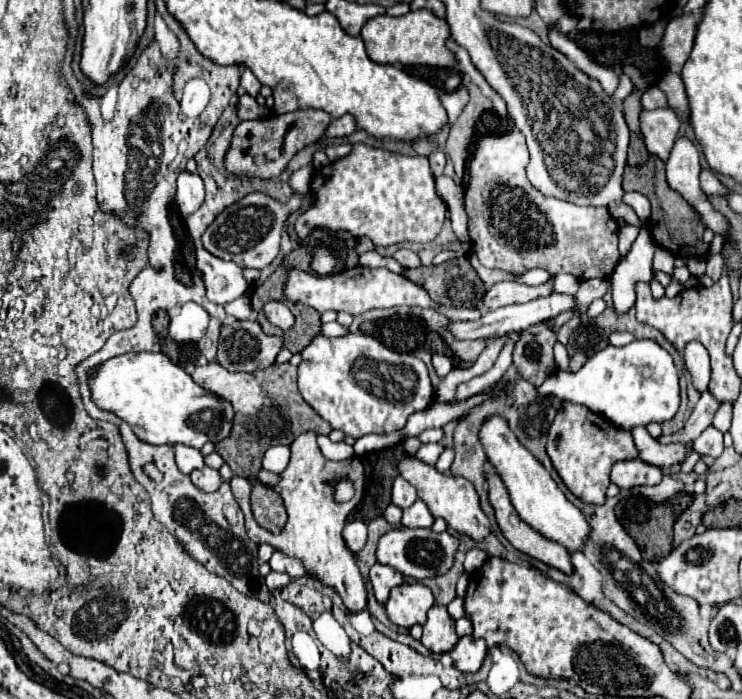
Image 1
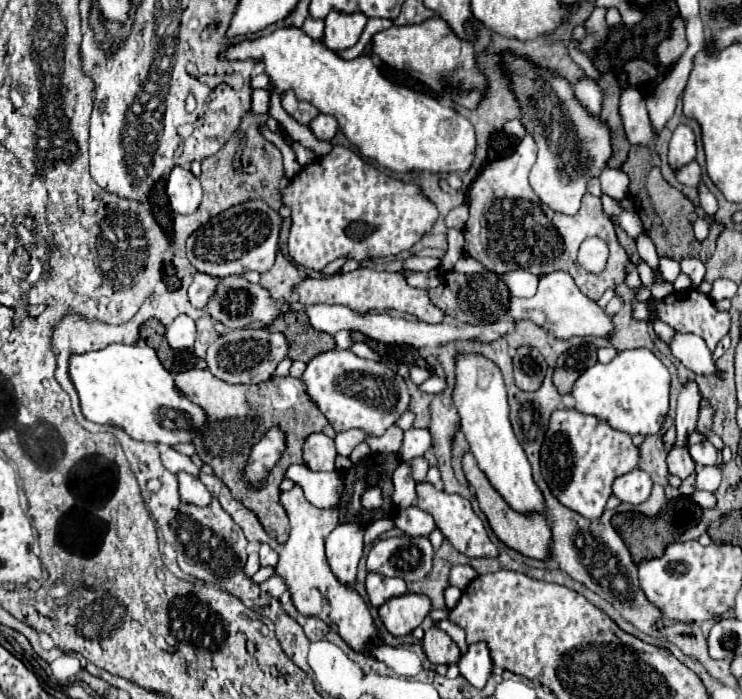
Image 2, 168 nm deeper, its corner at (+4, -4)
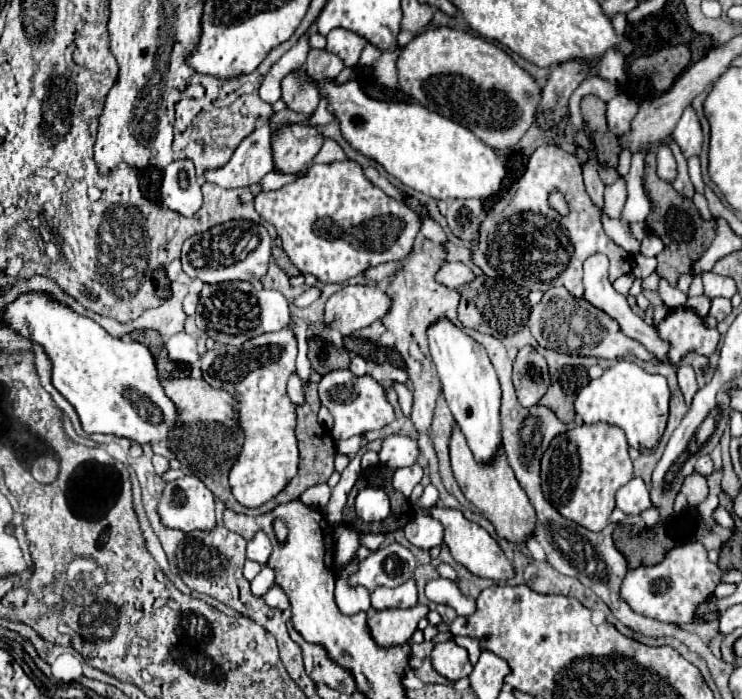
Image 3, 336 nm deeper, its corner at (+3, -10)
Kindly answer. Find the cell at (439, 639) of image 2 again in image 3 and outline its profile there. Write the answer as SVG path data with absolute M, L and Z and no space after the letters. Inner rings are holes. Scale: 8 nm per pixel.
M453 640L435 644L433 652L431 652L431 662L433 668L445 676L447 680L459 680L459 678L467 678L473 670L469 658L467 658L467 650L457 646Z

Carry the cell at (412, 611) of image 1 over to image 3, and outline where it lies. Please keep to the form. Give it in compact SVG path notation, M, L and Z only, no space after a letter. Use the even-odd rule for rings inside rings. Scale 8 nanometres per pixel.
M417 604L413 608L395 608L395 610L373 610L369 612L371 634L381 646L403 646L411 640L417 624L423 616L427 616L429 608Z

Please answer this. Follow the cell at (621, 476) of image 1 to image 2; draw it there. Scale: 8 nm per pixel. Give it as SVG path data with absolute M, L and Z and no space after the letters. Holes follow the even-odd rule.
M640 468L614 480L614 496L620 502L642 504L648 500L650 492L652 492L652 480L650 480L648 472L640 470Z

